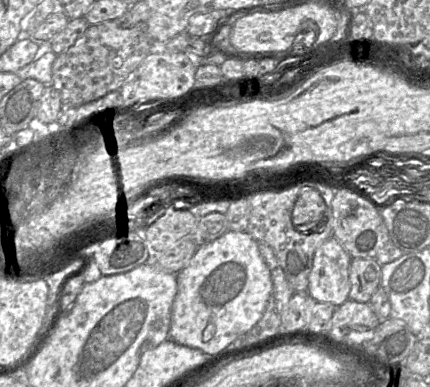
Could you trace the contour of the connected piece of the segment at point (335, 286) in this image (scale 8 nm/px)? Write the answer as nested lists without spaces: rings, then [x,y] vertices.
[[[331,236],[315,251],[307,293],[316,302],[327,302],[336,307],[342,305],[349,299],[351,260],[339,241]]]

